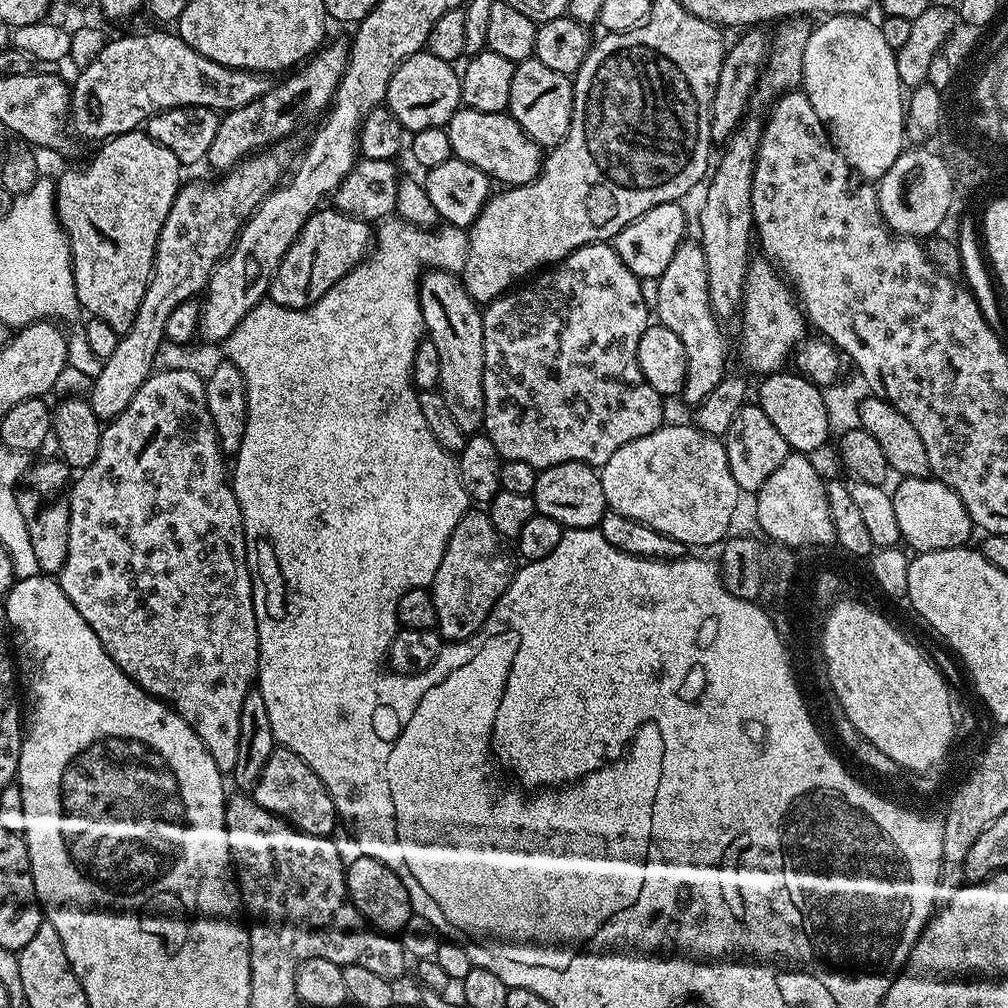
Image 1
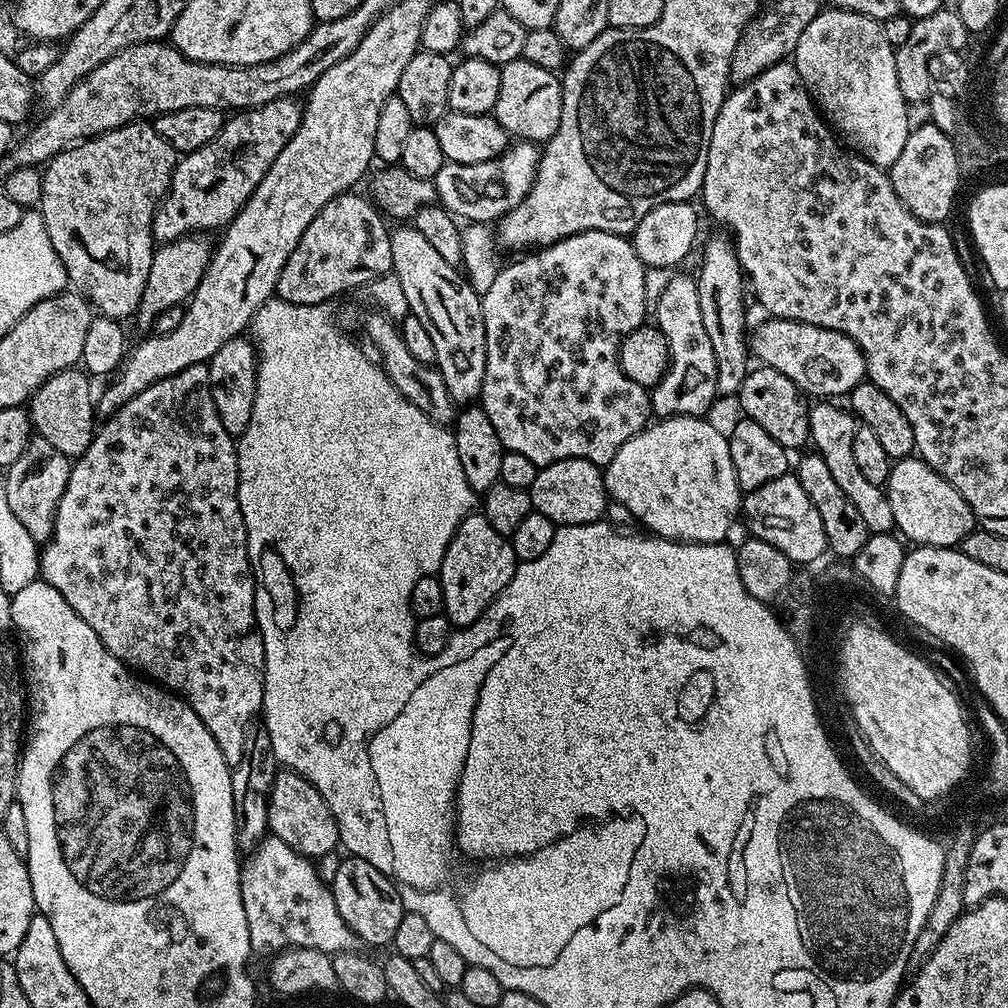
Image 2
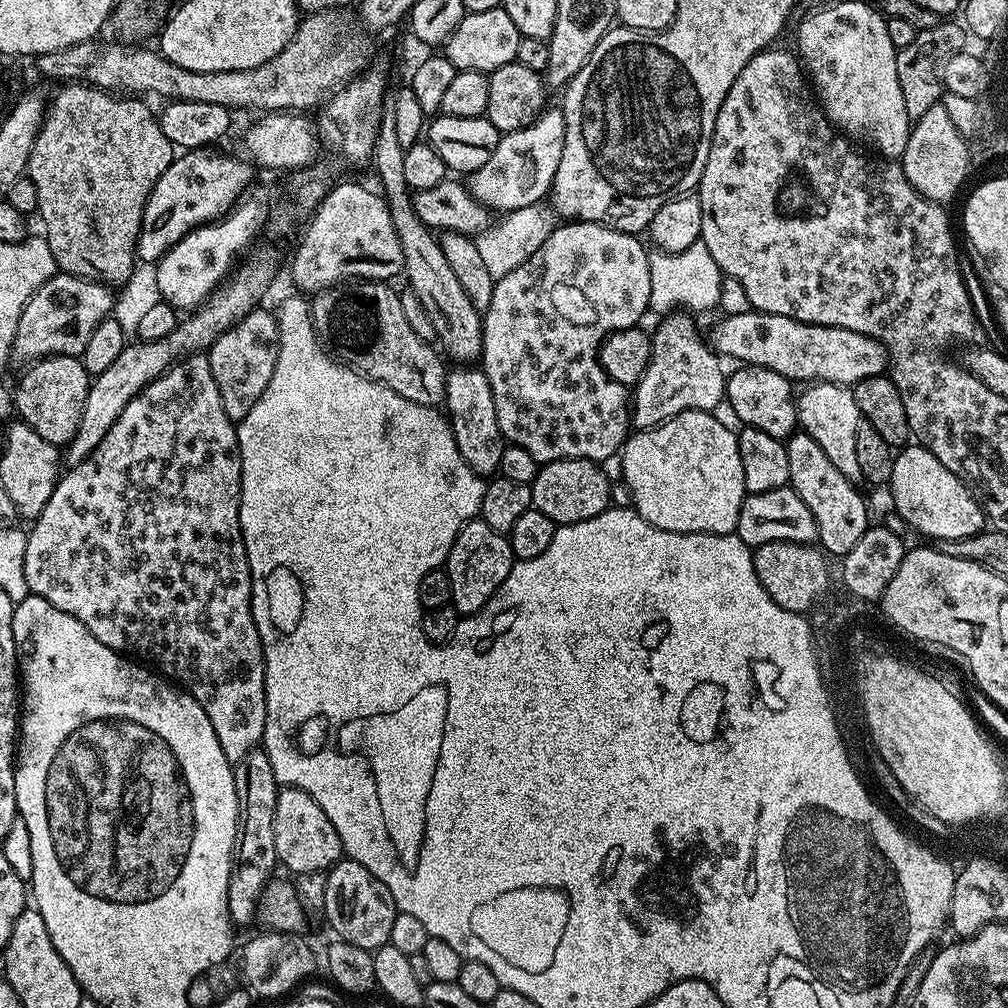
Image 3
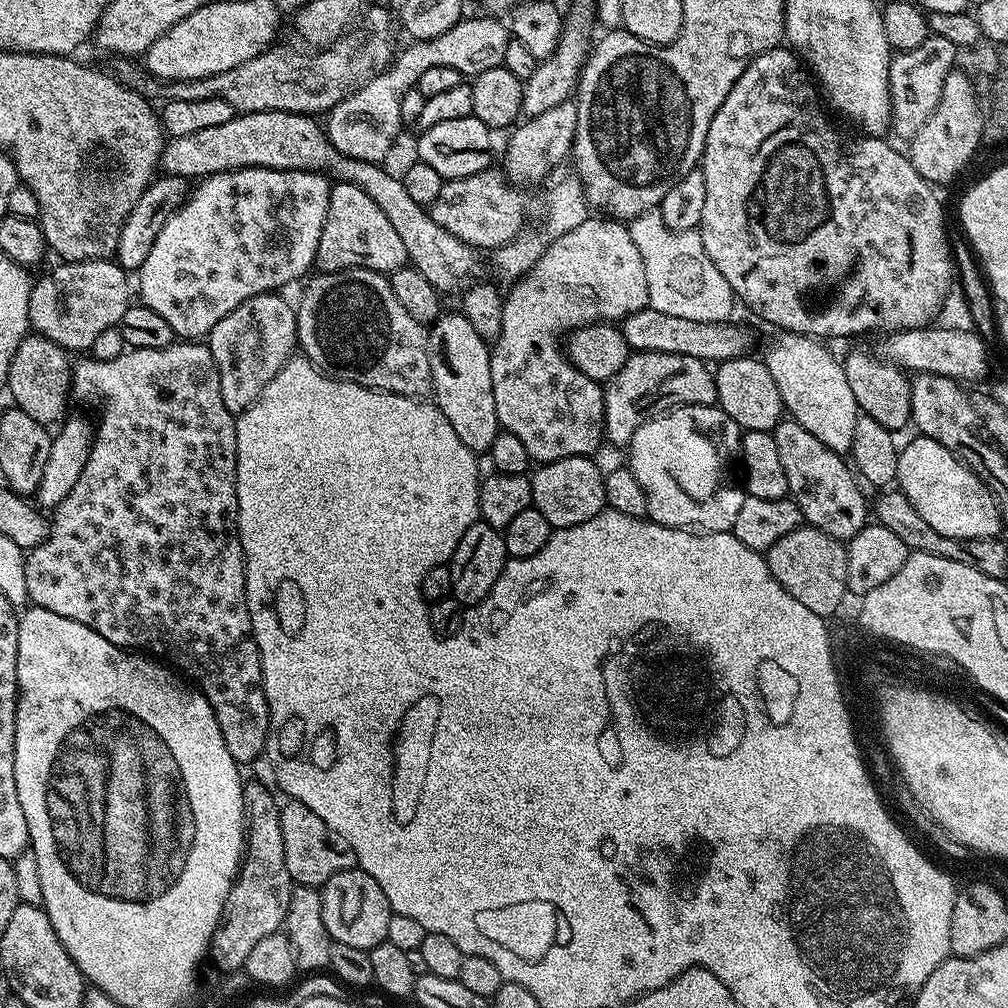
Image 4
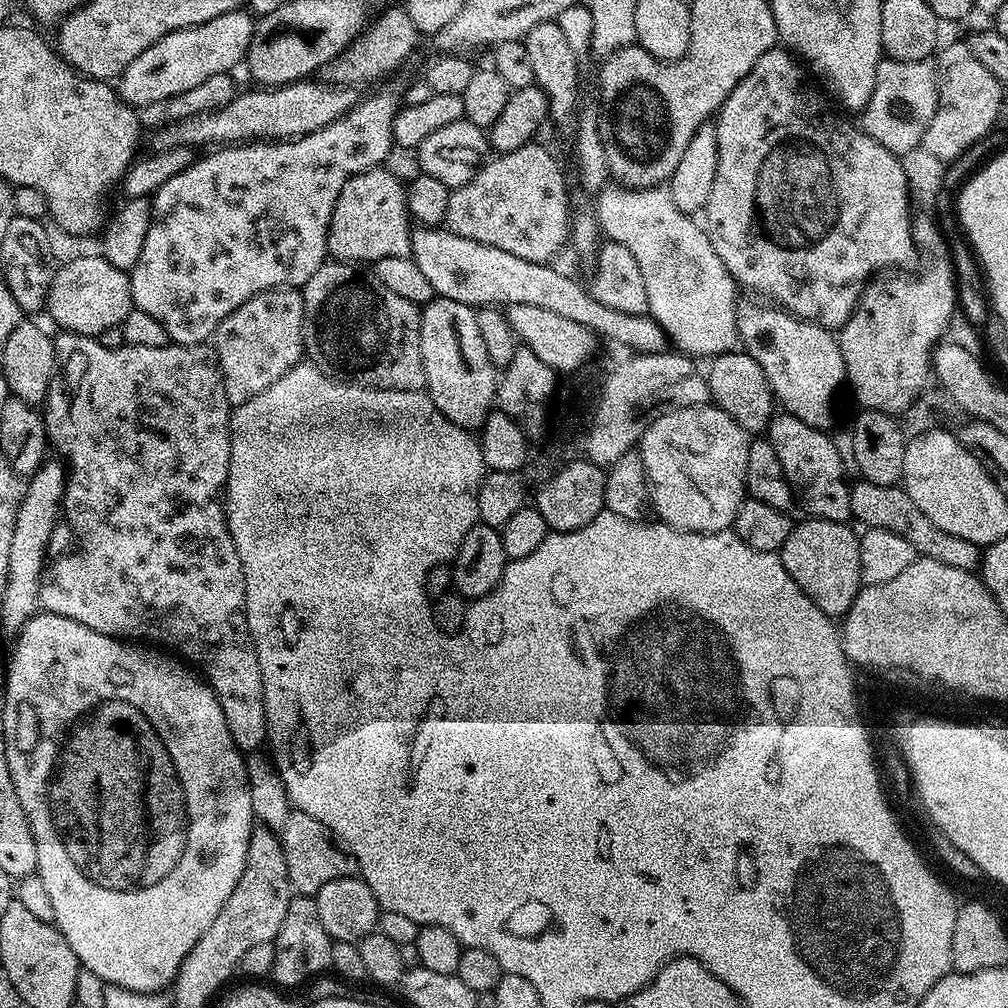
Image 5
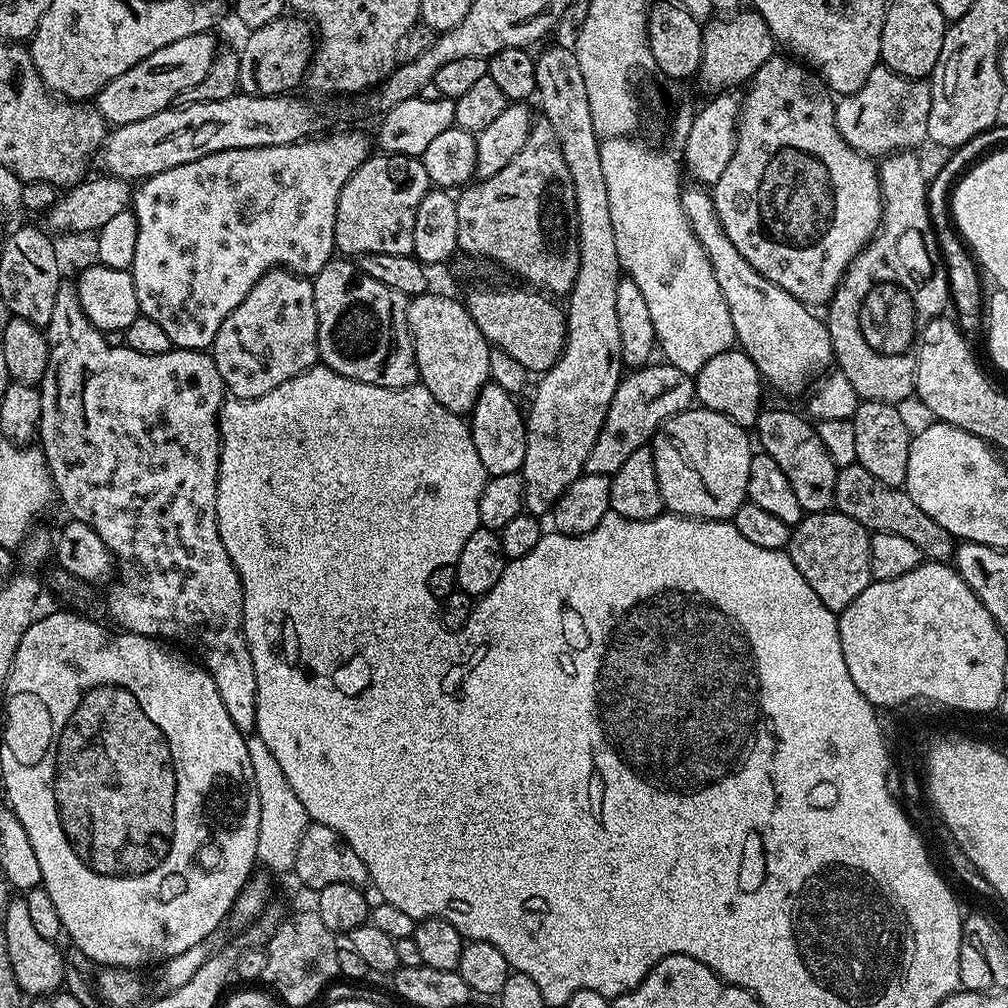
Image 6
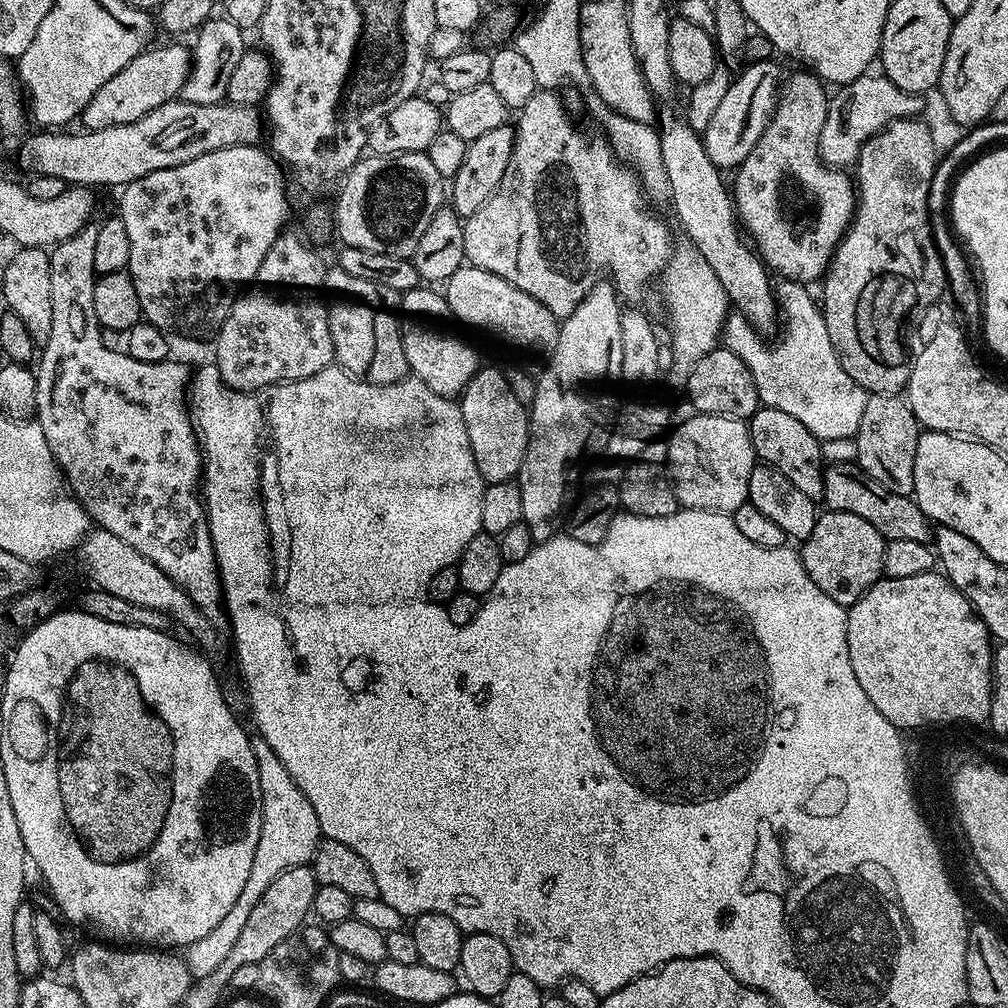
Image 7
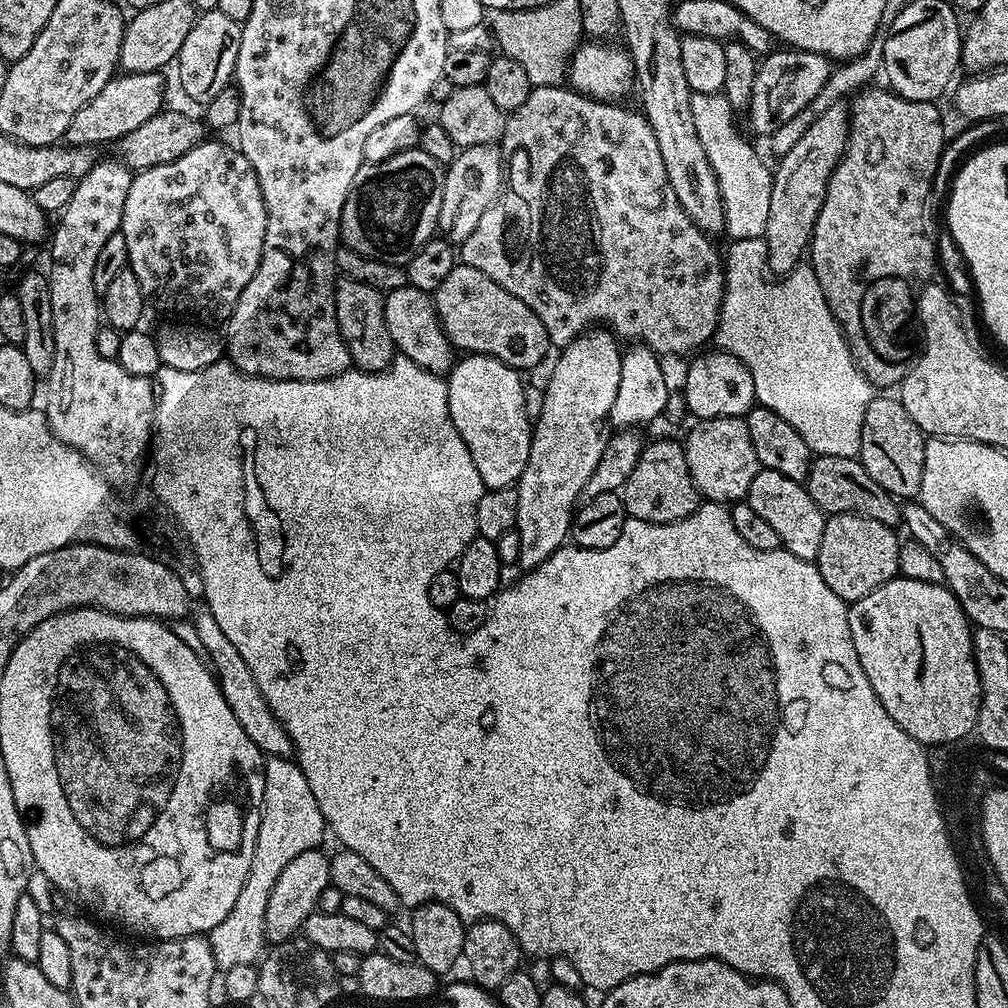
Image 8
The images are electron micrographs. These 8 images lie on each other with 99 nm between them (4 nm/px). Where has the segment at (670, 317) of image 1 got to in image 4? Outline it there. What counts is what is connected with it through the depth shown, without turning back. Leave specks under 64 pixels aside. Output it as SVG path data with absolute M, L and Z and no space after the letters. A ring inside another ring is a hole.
M633 351L626 366L622 366L604 388L604 435L607 443L626 446L638 426L684 404L716 404L713 369L705 361L686 354Z

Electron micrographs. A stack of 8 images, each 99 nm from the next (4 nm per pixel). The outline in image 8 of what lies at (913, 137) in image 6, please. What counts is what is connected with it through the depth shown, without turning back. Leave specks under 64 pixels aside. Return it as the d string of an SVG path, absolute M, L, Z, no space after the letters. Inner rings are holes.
M844 102L831 106L830 110L822 111L790 152L779 157L780 165L775 165L772 172L769 217L763 235L769 248L768 272L773 277L781 278L795 270L809 251L812 231L822 210L828 183L848 141L849 119L850 108Z

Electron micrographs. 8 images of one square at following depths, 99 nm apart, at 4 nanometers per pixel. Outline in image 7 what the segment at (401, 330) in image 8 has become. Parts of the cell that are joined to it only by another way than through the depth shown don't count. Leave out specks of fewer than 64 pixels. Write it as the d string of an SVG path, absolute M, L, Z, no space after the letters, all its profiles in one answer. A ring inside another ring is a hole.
M421 286L403 293L399 297L398 308L402 313L404 349L409 373L426 386L430 386L434 394L449 398L459 397L470 378L474 378L482 361L476 357L475 350L466 341L451 336L448 301L435 287Z

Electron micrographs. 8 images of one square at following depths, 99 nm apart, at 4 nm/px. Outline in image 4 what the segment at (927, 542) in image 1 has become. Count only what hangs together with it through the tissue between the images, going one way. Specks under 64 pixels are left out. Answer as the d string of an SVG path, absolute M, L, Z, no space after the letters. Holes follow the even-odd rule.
M913 435L908 445L899 449L898 470L895 483L899 491L910 498L910 506L922 514L929 526L946 538L999 537L1002 521L1000 505L991 490L946 446L934 442L934 438Z

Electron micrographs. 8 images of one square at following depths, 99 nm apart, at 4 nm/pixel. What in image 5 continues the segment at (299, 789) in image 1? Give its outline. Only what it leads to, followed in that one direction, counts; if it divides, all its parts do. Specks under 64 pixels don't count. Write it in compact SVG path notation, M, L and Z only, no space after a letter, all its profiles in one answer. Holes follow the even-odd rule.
M294 810L279 833L279 838L284 844L286 870L290 874L293 893L315 897L316 892L326 886L326 882L357 875L356 860L351 852L341 847L328 828L322 826L318 818L310 818L310 814Z

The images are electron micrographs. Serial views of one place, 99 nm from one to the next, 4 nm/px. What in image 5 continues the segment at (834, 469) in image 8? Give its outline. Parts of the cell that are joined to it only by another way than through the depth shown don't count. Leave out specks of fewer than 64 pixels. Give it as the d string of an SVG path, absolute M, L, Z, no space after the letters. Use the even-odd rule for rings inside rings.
M863 478L857 479L857 481L857 484L855 481L850 487L850 510L853 521L861 520L864 528L890 530L890 534L898 534L898 538L906 538L906 542L910 542L910 546L914 546L917 557L942 562L942 566L955 566L958 570L971 572L979 565L982 552L977 544L966 542L966 538L958 538L958 534L946 534L946 530L934 526L934 522L930 522L930 518L926 518L926 514L922 514L922 510L918 510L918 506L914 506L914 498L910 498L910 494L906 494L903 487L896 484L875 484Z

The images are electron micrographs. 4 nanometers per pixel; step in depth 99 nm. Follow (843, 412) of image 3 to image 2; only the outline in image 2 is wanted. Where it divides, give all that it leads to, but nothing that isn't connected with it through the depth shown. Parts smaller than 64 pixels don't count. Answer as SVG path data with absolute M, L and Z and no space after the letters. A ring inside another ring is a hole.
M816 402L809 407L808 421L810 434L808 435L811 447L820 455L822 462L826 462L831 476L838 481L838 486L848 495L850 502L858 509L862 522L866 522L869 533L892 532L896 527L894 510L890 510L888 493L881 485L870 482L858 470L854 458L854 434L858 421L847 407L839 408L836 402Z

